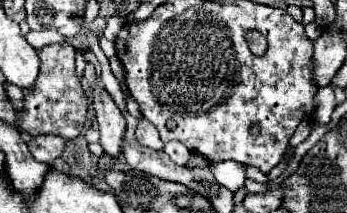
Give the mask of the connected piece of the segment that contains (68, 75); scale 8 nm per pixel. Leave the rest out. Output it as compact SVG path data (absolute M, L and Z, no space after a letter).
M69 43L45 45L37 51L41 67L31 89L23 89L23 109L17 111L17 127L29 135L55 133L67 139L77 137L85 127L85 115L89 109L87 91L81 85L81 77L75 73L75 47Z

